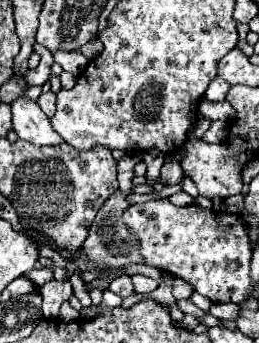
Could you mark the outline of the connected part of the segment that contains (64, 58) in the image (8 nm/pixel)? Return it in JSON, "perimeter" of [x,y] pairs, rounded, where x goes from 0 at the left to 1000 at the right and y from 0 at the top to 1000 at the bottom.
{"perimeter":[[[201,149],[201,166],[208,166],[208,184],[239,190],[239,201],[278,219],[309,219],[340,184],[340,172],[301,149]]]}

